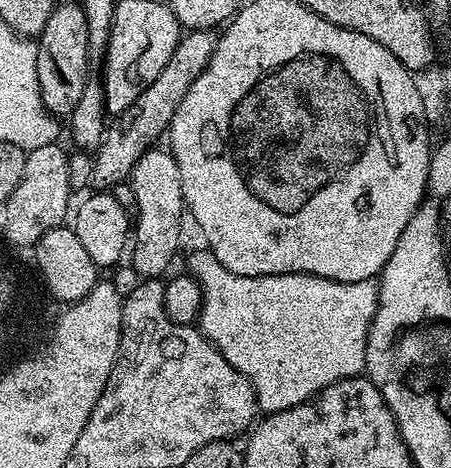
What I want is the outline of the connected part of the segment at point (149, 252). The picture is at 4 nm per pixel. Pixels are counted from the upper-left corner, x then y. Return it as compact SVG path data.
M152 147L146 150L135 163L131 174L131 184L137 200L135 228L131 233L131 269L143 279L161 279L170 272L169 264L181 245L181 213L183 217L186 212L179 167L168 148L159 148Z

